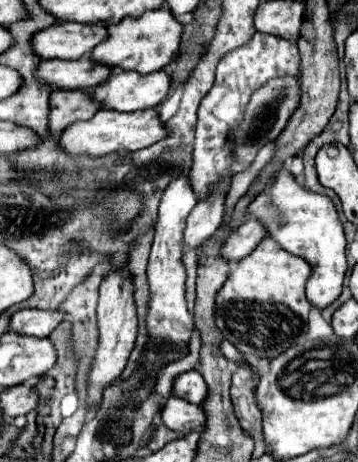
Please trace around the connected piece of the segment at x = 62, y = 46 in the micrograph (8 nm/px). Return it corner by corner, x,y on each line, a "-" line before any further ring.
53,23
41,29
31,39
33,51
41,59
79,59
107,37
103,25
83,23

